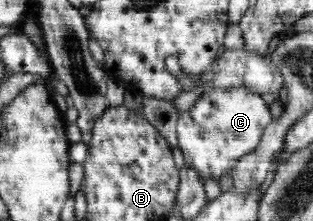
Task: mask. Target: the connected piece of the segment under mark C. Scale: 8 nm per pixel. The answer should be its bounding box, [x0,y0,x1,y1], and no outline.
[176,87,272,180]

